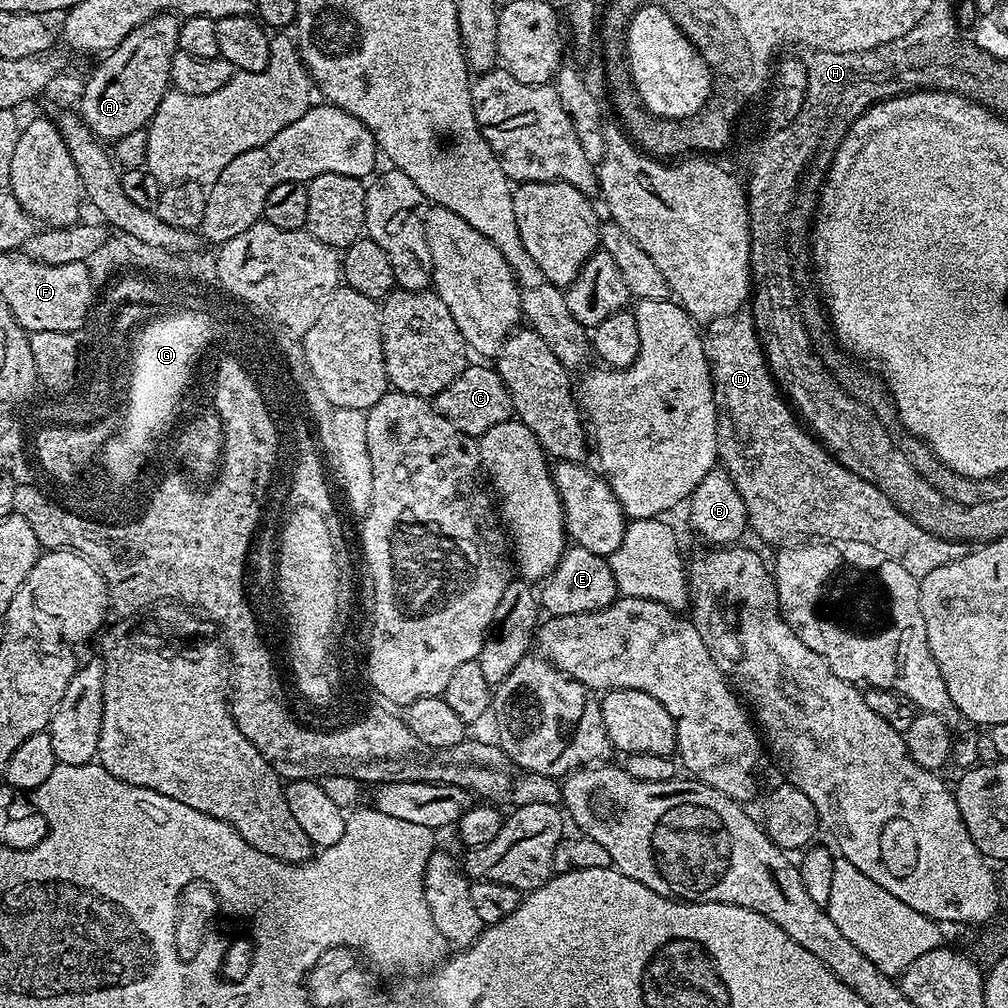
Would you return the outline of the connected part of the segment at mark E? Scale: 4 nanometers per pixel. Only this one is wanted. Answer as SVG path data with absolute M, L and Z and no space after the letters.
M575 546L565 547L558 566L543 581L542 587L544 589L539 589L538 592L538 604L548 616L569 616L570 614L582 614L583 612L602 610L618 599L615 578L611 572L609 561L598 554L590 554L590 550Z

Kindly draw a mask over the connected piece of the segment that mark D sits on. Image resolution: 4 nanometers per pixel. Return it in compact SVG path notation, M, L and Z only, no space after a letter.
M741 310L735 316L729 316L717 328L720 329L706 340L708 369L712 375L716 403L716 454L719 463L730 474L738 494L742 494L751 531L756 531L770 546L780 546L780 536L792 536L792 532L803 532L804 535L823 533L824 536L852 532L854 542L872 540L870 546L880 544L880 551L886 560L906 566L906 570L917 578L968 555L969 545L938 538L930 534L930 530L922 530L922 526L898 510L898 506L894 506L894 502L890 502L890 498L886 498L878 486L854 474L835 456L825 455L823 472L816 461L816 451L821 451L822 445L807 427L802 426L797 413L768 369L768 357L764 354L753 313Z

